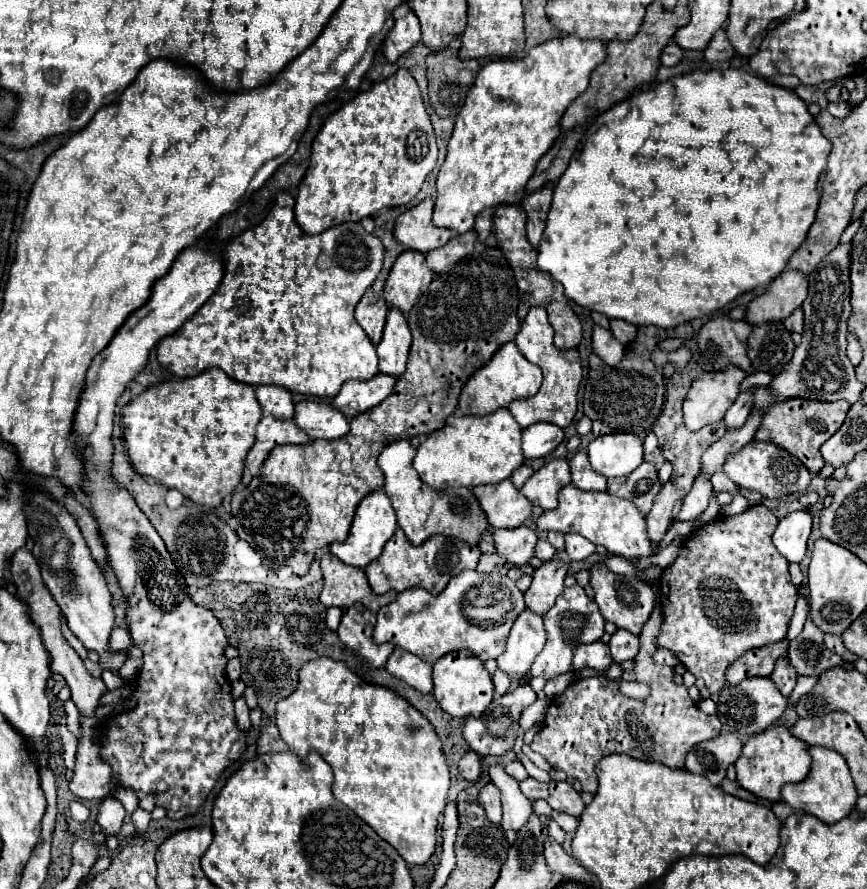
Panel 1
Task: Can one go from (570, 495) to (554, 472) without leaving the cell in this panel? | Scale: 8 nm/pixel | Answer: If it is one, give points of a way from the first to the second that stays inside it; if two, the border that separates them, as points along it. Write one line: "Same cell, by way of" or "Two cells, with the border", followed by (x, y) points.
Two cells, with the border (545, 511), (553, 510), (558, 507), (560, 490), (564, 486), (566, 486), (566, 484), (571, 483)

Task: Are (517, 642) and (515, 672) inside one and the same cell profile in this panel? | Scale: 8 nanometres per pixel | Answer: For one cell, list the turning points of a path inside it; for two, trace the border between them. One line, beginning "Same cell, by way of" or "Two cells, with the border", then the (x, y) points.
Same cell, by way of (512, 657)

